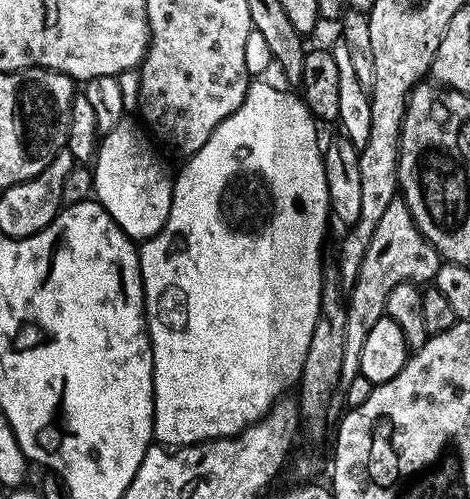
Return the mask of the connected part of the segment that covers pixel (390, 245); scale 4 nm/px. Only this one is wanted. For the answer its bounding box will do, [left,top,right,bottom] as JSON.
[340,198,440,386]

